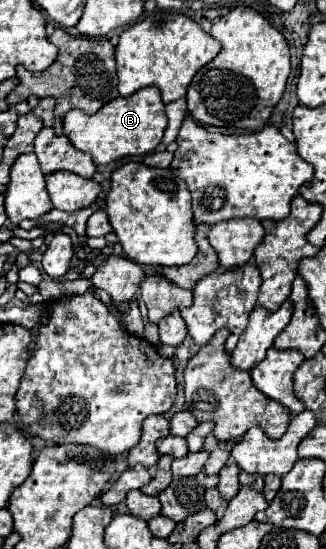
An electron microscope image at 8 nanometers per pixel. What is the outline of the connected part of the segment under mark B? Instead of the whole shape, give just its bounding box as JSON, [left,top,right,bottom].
[63,86,167,164]

